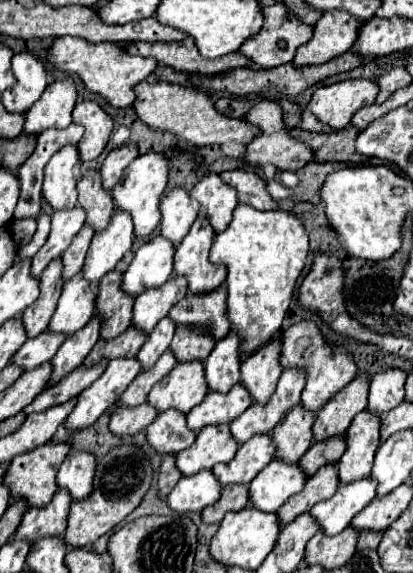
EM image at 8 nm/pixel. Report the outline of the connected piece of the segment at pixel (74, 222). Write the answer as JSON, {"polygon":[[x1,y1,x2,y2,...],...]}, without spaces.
{"polygon":[[79,207,73,211,55,211,51,217,51,233,39,253,31,259,31,275,39,277,41,271,71,245,73,237,85,223,85,215,81,215]]}

